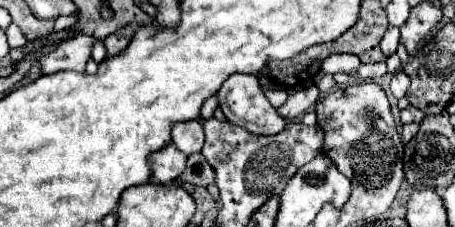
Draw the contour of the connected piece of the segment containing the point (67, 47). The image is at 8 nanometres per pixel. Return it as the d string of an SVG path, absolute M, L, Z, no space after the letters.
M77 36L71 38L63 44L59 44L53 52L41 56L39 66L43 74L53 74L53 72L61 72L61 70L77 70L83 72L89 56L91 56L91 46L93 46L95 38L93 36Z

